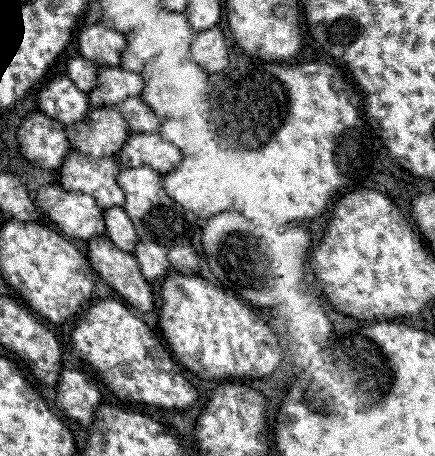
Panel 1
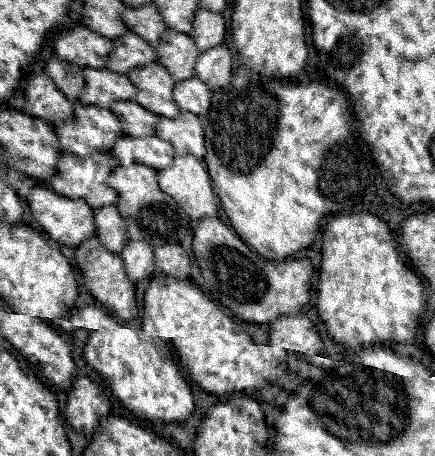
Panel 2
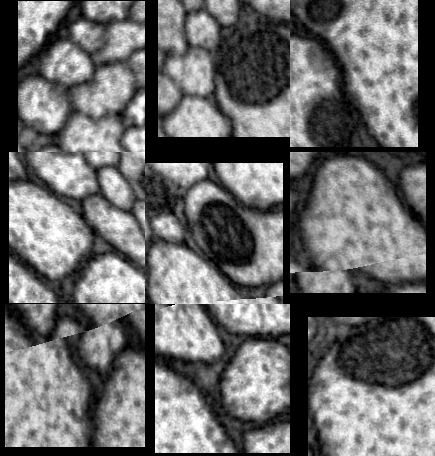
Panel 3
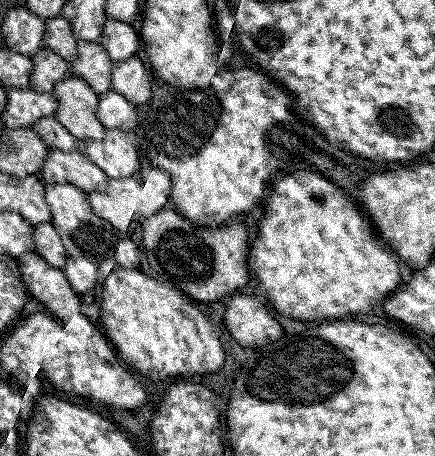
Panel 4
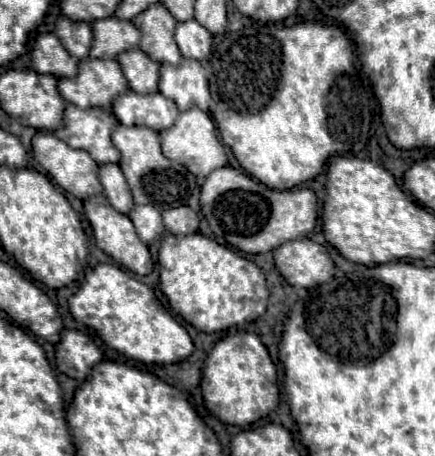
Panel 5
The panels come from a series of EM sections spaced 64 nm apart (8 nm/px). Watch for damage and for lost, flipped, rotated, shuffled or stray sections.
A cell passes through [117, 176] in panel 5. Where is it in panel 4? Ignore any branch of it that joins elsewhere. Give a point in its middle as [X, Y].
[50, 246]

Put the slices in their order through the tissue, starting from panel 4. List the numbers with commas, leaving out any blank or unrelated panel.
4, 1, 3, 2, 5

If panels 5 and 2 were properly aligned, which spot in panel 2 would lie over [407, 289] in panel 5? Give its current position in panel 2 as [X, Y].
[420, 383]

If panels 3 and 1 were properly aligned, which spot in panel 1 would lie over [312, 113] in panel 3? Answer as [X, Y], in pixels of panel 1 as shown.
[336, 142]

